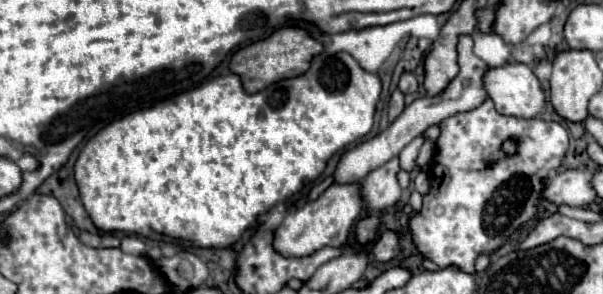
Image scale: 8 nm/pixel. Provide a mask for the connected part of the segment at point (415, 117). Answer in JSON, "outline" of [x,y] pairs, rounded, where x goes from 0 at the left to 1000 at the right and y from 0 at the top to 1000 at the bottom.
{"outline":[[[765,116],[761,122],[761,143],[758,143],[758,190],[761,190],[761,252],[755,259],[755,272],[741,293],[738,313],[731,313],[728,327],[705,327],[705,333],[695,333],[688,347],[682,347],[678,361],[672,361],[672,374],[665,381],[665,395],[645,422],[642,442],[629,449],[625,463],[619,463],[615,476],[605,476],[599,490],[592,490],[589,503],[575,510],[566,524],[562,551],[559,551],[559,571],[552,585],[556,599],[556,619],[559,626],[579,626],[579,619],[599,619],[615,578],[635,565],[638,551],[645,551],[652,531],[662,531],[662,517],[692,463],[698,463],[715,422],[728,422],[731,408],[758,388],[758,381],[771,381],[771,374],[781,374],[781,367],[791,367],[808,313],[801,299],[801,245],[808,238],[808,218],[791,197],[784,184],[784,129],[781,116]]]}

